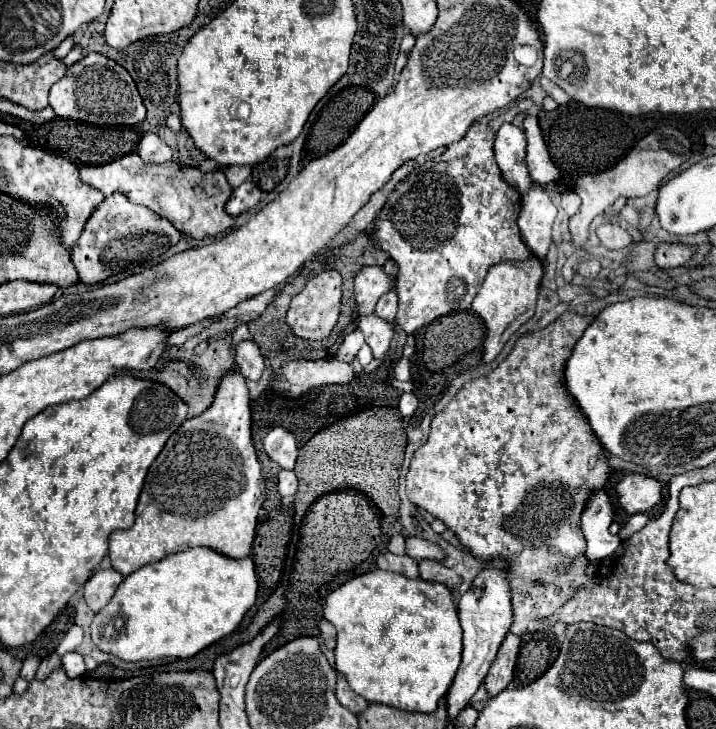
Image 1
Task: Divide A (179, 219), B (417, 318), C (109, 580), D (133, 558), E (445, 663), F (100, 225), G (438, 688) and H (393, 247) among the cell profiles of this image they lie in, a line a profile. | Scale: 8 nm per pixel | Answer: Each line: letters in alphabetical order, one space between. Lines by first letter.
A
B H
C
D
E G
F

